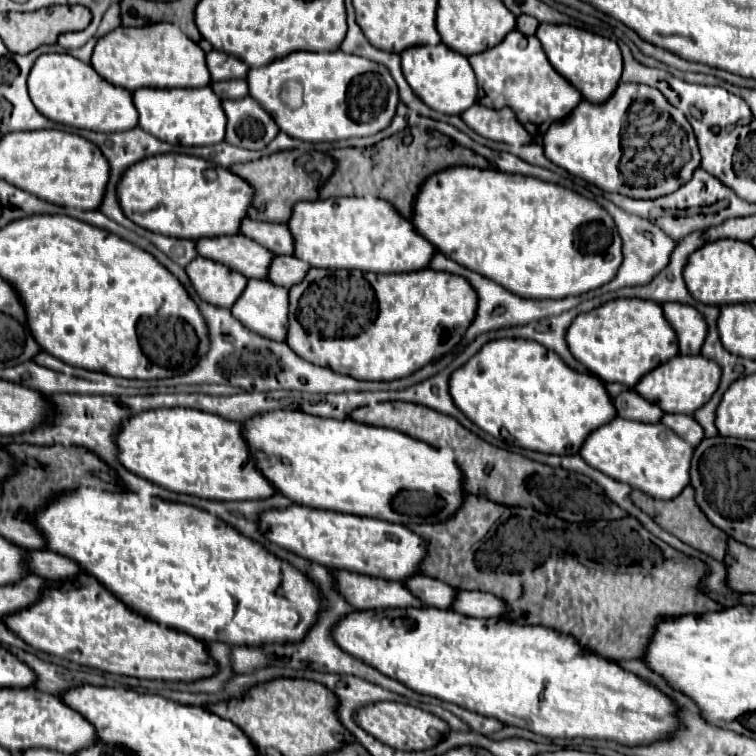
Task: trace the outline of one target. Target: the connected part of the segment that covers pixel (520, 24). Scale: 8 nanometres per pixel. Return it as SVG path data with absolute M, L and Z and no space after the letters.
M522 15L522 17L518 17L518 21L516 21L516 29L518 29L522 35L534 35L536 29L538 29L538 21L536 21L534 17Z

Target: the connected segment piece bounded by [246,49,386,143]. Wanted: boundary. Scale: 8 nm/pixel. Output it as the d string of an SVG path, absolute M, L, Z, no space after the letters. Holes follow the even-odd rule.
M330 51L330 53L290 53L290 57L284 57L282 61L272 61L270 65L256 67L248 71L248 89L250 97L254 97L272 117L278 121L278 127L302 141L340 141L340 139L352 139L352 137L368 137L384 131L386 127L378 127L376 113L374 119L368 121L352 121L348 111L348 87L358 77L370 73L370 61L358 55L348 55L344 51ZM288 79L298 79L298 83L304 89L304 99L298 109L290 109L282 99L280 93Z

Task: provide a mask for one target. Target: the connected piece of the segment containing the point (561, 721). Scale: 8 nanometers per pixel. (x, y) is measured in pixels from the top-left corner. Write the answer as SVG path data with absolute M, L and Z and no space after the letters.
M400 607L400 609L368 609L368 611L354 611L344 615L332 629L332 639L334 643L346 651L352 657L358 657L360 661L364 661L366 665L378 669L382 675L396 679L400 683L404 683L406 687L410 687L416 693L422 695L430 695L454 705L460 705L468 711L474 711L478 715L498 715L496 719L502 721L504 725L514 725L514 727L522 727L528 729L532 733L544 735L544 737L564 737L564 739L572 739L572 737L584 737L584 739L606 739L606 741L616 741L620 745L648 745L654 743L666 735L670 735L676 727L678 727L678 719L674 717L674 703L662 695L658 689L654 689L652 685L648 685L644 679L626 673L624 669L620 669L614 661L604 659L600 655L594 655L590 651L584 651L570 635L562 635L558 631L546 629L546 627L530 627L530 625L516 625L512 621L504 621L504 619L470 619L464 617L460 613L452 613L452 609L434 609L434 607Z

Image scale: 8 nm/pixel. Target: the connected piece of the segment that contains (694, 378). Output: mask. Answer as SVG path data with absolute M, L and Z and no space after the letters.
M676 355L670 361L658 365L650 373L646 373L640 383L634 387L638 395L642 395L648 403L658 405L664 413L686 413L692 415L700 409L714 393L720 381L720 367L714 361L702 359L700 355Z

